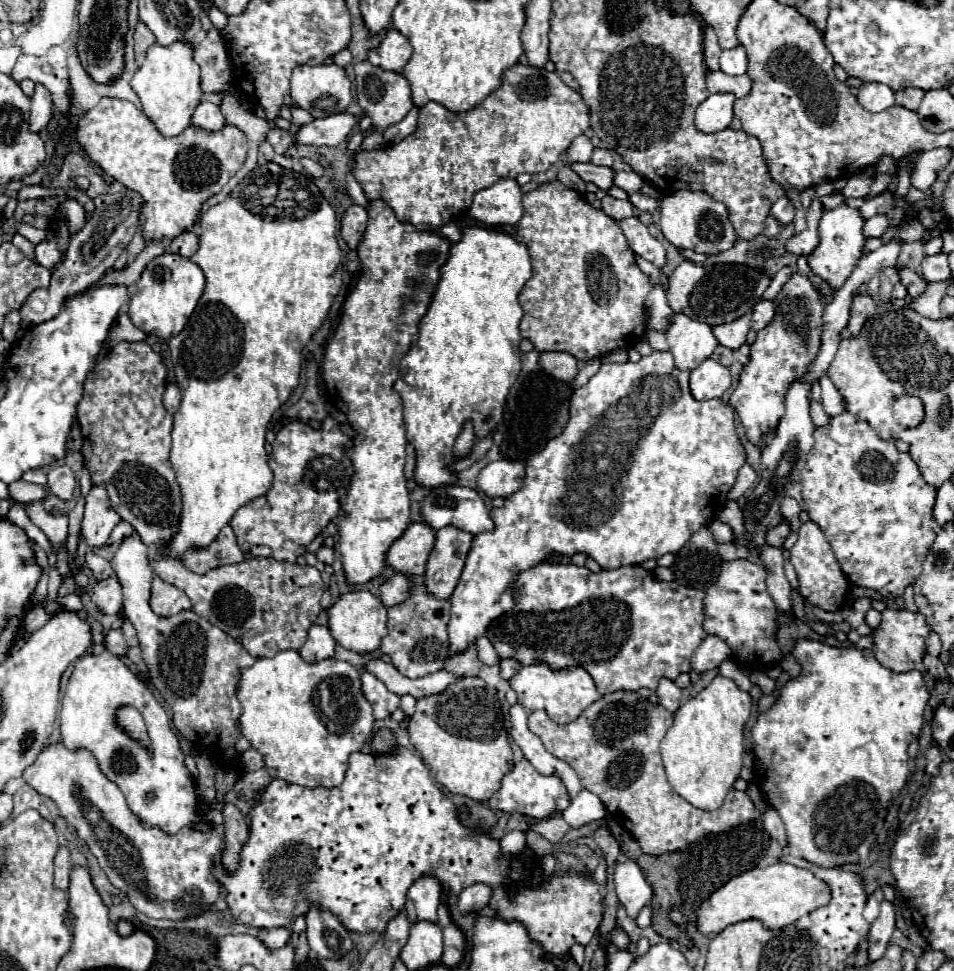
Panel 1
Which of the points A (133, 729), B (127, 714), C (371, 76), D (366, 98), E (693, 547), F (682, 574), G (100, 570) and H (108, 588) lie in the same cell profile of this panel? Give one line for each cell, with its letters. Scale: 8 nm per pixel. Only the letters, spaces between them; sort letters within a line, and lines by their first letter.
A B
C D
E F
G
H

